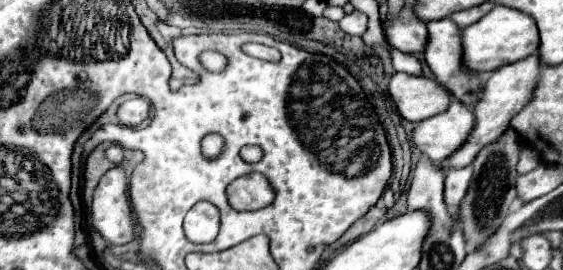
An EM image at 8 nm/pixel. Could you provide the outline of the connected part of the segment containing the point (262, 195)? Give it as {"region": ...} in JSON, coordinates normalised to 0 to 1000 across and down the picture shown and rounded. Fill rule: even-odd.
{"region":[[[453,637],[432,652],[432,667],[410,674],[410,689],[403,696],[403,726],[417,778],[446,781],[481,756],[488,733],[488,704],[467,644]]]}

